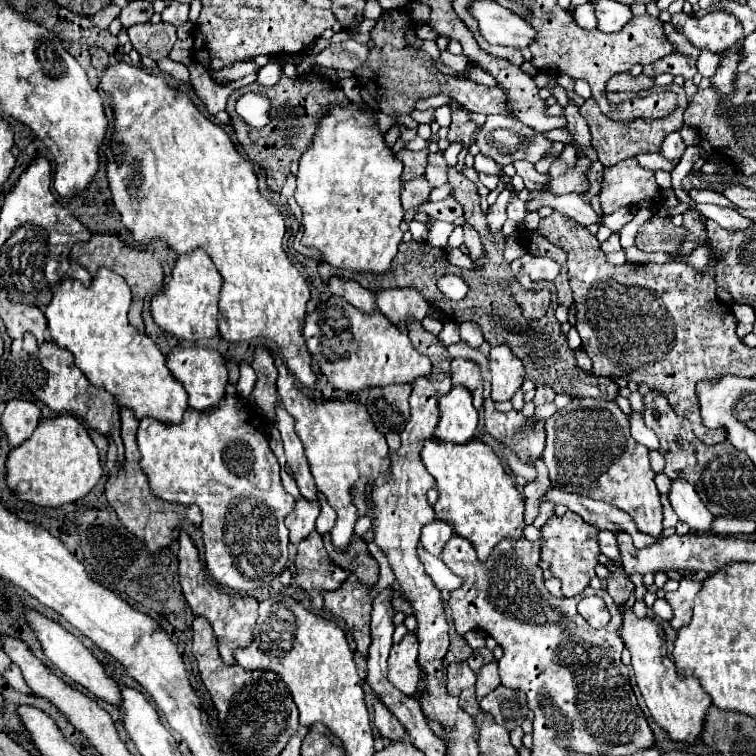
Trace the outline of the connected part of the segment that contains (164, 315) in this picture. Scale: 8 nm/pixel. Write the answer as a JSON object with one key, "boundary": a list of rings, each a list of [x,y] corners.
{"boundary":[[[196,250],[188,256],[180,256],[172,270],[172,280],[168,282],[166,290],[154,296],[150,310],[154,322],[168,334],[176,336],[178,340],[196,342],[202,338],[218,336],[218,294],[222,286],[222,276],[218,274],[210,256],[202,250]]]}

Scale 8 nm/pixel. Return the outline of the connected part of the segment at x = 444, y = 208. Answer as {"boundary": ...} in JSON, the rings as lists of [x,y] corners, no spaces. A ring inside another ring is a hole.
{"boundary":[[[448,196],[440,202],[426,202],[418,208],[420,212],[426,212],[428,216],[432,216],[434,220],[444,220],[444,222],[454,222],[456,218],[462,218],[462,206],[456,202],[454,196]]]}

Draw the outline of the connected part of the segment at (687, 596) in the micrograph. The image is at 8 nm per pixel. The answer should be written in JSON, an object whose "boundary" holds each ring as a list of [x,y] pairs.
{"boundary":[[[682,578],[680,580],[680,588],[676,592],[666,594],[666,602],[672,606],[674,616],[670,620],[670,626],[674,630],[680,630],[682,626],[690,624],[692,618],[692,606],[694,606],[694,598],[700,592],[702,584],[690,578]]]}

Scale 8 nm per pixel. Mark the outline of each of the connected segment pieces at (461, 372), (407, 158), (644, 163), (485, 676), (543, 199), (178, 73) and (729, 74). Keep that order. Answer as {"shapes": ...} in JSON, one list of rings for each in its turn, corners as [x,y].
{"shapes":[[[[452,360],[452,384],[460,384],[470,390],[474,398],[474,408],[482,410],[482,380],[480,380],[480,368],[472,360]]],[[[400,150],[396,154],[396,158],[404,164],[404,172],[402,172],[402,182],[408,182],[412,178],[418,178],[424,174],[426,168],[426,156],[428,150],[420,150],[420,152],[410,152],[410,150]]],[[[640,154],[640,156],[636,156],[636,160],[638,160],[638,164],[642,166],[642,168],[648,168],[648,170],[668,170],[668,172],[672,172],[672,168],[674,168],[674,164],[676,162],[670,162],[670,160],[666,160],[664,156],[660,156],[660,154]]],[[[496,662],[484,664],[482,670],[478,672],[478,680],[476,680],[476,700],[480,702],[498,684],[500,684],[500,678],[498,678],[498,666],[496,666]]],[[[538,192],[534,200],[528,202],[528,210],[538,210],[542,206],[550,206],[552,210],[558,210],[566,216],[570,216],[572,220],[590,226],[594,222],[602,222],[602,216],[598,216],[590,204],[582,202],[580,196],[576,194],[568,194],[568,196],[552,196],[550,192]]],[[[166,57],[162,58],[162,60],[158,62],[158,68],[160,68],[160,70],[166,70],[166,74],[170,74],[170,76],[172,76],[172,78],[176,78],[178,82],[182,82],[186,88],[194,90],[192,80],[190,80],[190,72],[188,72],[188,68],[186,68],[184,64],[174,62],[174,60],[170,60],[169,57]]],[[[736,48],[728,50],[728,54],[722,58],[720,70],[712,76],[712,86],[716,86],[716,90],[720,94],[734,92],[734,78],[736,78],[736,64],[738,64],[738,60],[740,60],[738,50]]]]}

